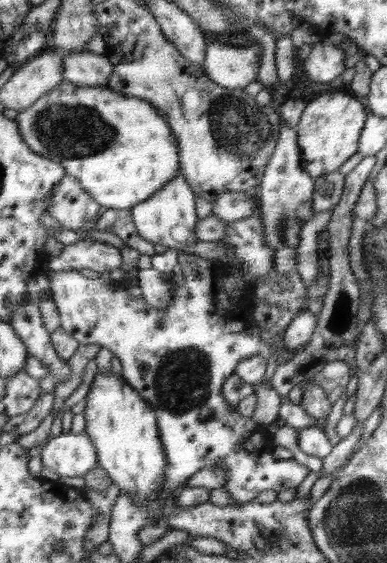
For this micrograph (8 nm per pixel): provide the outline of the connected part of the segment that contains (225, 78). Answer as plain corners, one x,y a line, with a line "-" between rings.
217,40
207,44
204,70
207,78
222,88
245,88
257,81
262,63
263,49
258,42
250,46
220,44

